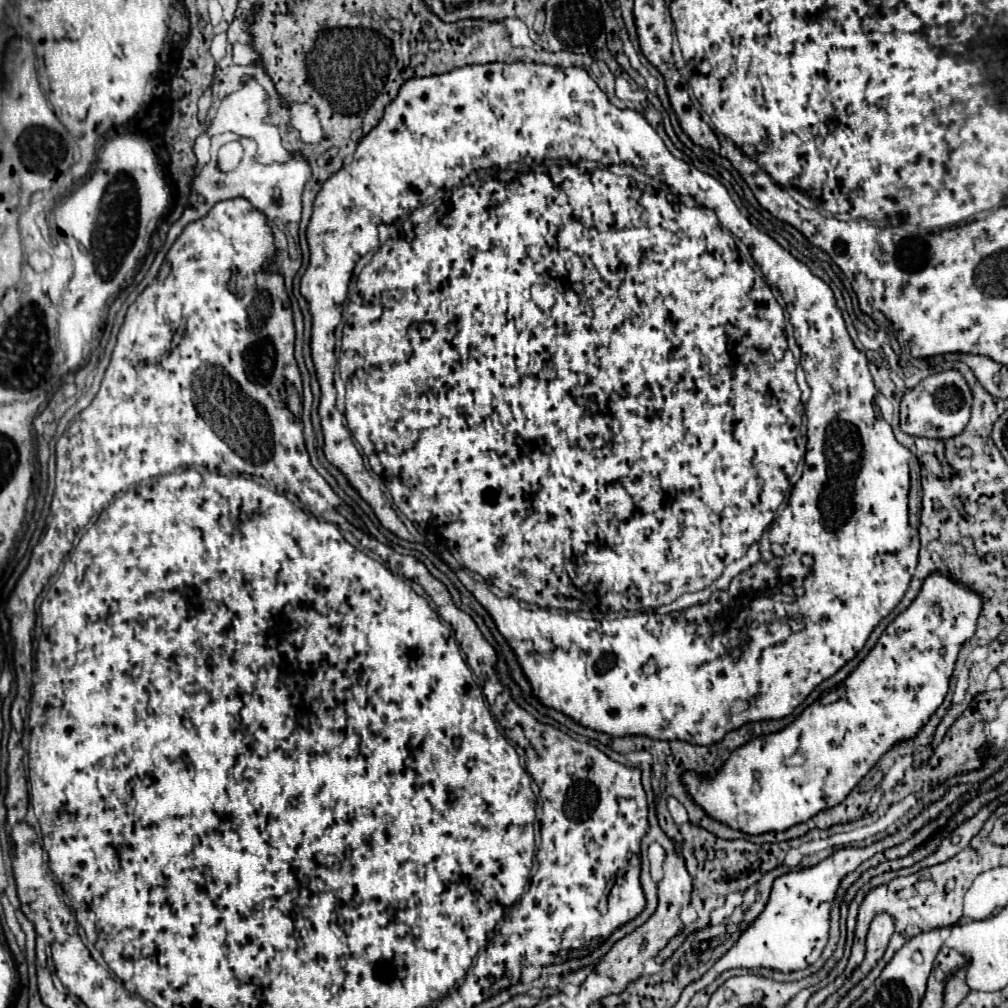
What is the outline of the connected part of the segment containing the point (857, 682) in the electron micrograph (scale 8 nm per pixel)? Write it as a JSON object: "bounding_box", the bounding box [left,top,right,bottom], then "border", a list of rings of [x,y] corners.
{"bounding_box":[682,572,982,834],"border":[[[934,572],[906,612],[896,616],[886,628],[888,638],[880,638],[860,666],[842,682],[846,696],[824,706],[812,704],[784,730],[750,740],[746,746],[732,752],[716,776],[696,776],[694,772],[686,772],[682,780],[690,796],[712,818],[744,834],[784,832],[794,824],[810,820],[822,810],[834,808],[890,748],[914,738],[942,706],[958,652],[962,644],[974,638],[980,608],[982,598],[976,592],[960,586],[946,574]]]}

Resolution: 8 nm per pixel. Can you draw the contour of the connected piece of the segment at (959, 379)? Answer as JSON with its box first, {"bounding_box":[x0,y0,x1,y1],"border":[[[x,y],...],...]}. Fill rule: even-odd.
{"bounding_box":[900,370,972,438],"border":[[[946,370],[924,378],[916,388],[908,390],[900,404],[900,428],[912,436],[924,438],[954,438],[958,436],[970,420],[972,392],[964,376],[958,370]]]}

